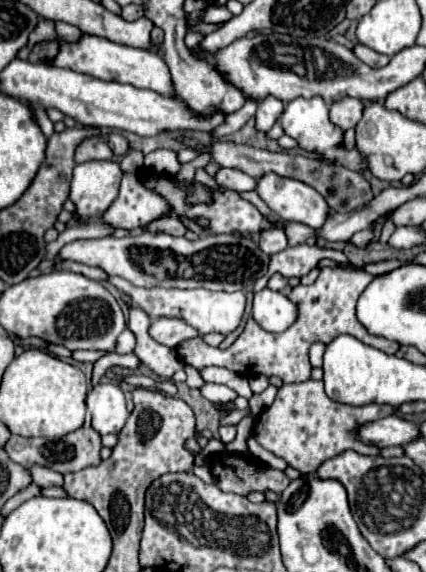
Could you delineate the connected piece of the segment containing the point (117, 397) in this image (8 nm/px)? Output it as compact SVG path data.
M98 383L88 393L86 405L88 405L88 411L92 415L92 427L100 435L122 431L122 427L128 419L128 411L126 411L124 393L118 385Z

